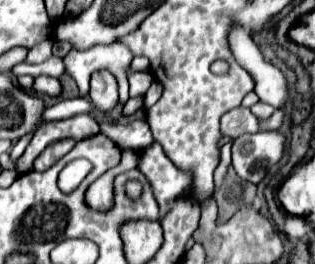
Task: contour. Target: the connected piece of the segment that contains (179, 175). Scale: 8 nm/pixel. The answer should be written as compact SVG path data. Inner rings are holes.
M153 142L149 148L139 152L137 170L151 184L153 196L159 204L159 212L169 212L169 206L177 198L189 198L191 192L191 172L177 168L163 152L161 144Z

